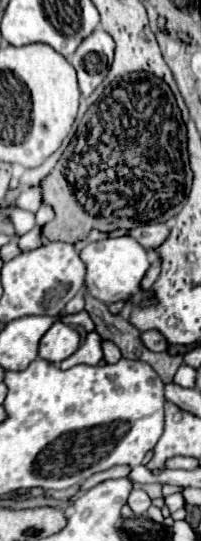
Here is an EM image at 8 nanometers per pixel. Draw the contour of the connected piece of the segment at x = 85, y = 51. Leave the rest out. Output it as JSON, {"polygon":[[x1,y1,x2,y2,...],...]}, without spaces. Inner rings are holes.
{"polygon":[[97,28,71,56,71,66,77,70,77,80,81,94,87,98,107,76,109,66,113,64,115,42,113,38]]}

